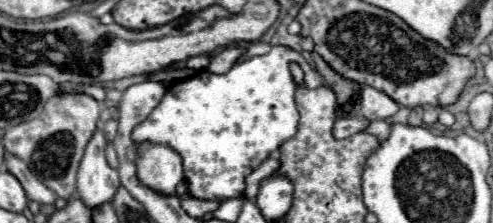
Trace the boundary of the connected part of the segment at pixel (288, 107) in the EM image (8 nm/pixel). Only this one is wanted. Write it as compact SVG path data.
M273 46L269 54L235 64L223 76L197 72L187 80L171 84L161 104L133 130L133 140L137 144L149 140L175 148L183 156L185 182L195 198L223 202L241 196L245 176L271 150L277 150L281 142L297 132L299 112L295 106L295 90L299 84L289 70L291 62L301 66L303 86L317 88L325 84L321 74L311 70L299 52Z

